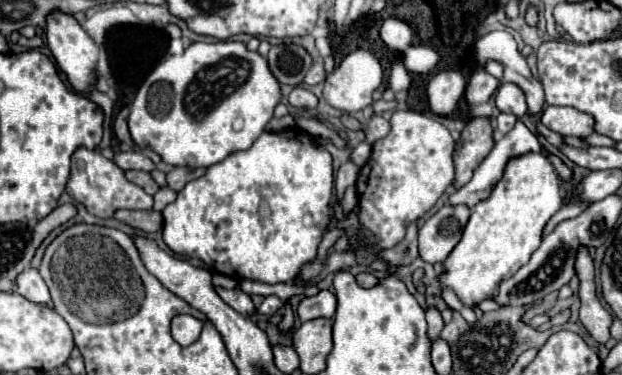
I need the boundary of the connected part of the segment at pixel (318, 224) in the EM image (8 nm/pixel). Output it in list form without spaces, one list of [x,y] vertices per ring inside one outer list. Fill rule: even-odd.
[[[291,127],[291,129],[285,129],[281,133],[261,133],[259,139],[251,145],[251,149],[229,155],[225,161],[209,167],[203,177],[199,177],[195,181],[189,181],[185,185],[185,189],[177,193],[177,199],[163,209],[163,217],[165,217],[165,225],[163,225],[163,235],[165,237],[163,237],[163,241],[169,245],[171,251],[175,251],[179,255],[201,259],[209,269],[213,269],[217,273],[223,273],[227,277],[233,277],[233,279],[249,279],[249,281],[261,281],[261,283],[271,283],[271,285],[273,283],[287,283],[287,281],[291,281],[291,279],[295,279],[299,275],[303,265],[317,259],[317,249],[319,249],[319,243],[323,239],[323,233],[329,229],[329,223],[335,217],[335,209],[333,209],[333,161],[331,161],[331,155],[323,147],[319,147],[313,141],[313,137],[307,135],[299,127]],[[263,203],[269,207],[267,217],[261,217],[261,213],[259,213]]]

